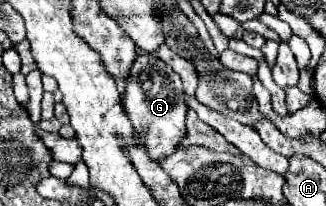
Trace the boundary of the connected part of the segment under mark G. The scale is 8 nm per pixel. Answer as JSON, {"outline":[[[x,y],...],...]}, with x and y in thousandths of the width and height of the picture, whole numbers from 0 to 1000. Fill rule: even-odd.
{"outline":[[[426,267],[402,325],[402,364],[377,413],[377,519],[426,655],[433,714],[469,782],[494,782],[525,752],[561,684],[567,655],[567,442],[549,403],[549,364],[525,345],[494,286],[469,267]]]}

